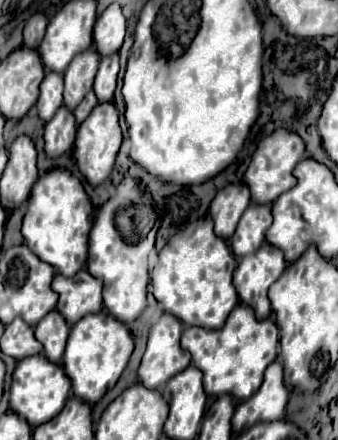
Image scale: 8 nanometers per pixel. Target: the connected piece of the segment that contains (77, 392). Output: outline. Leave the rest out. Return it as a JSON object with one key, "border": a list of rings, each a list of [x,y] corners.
{"border":[[[107,310],[97,314],[87,314],[79,322],[71,326],[67,348],[63,354],[63,368],[71,378],[71,392],[75,398],[81,398],[87,404],[95,404],[107,392],[107,388],[115,386],[121,372],[125,370],[129,356],[133,352],[133,338],[123,322],[111,316]]]}

